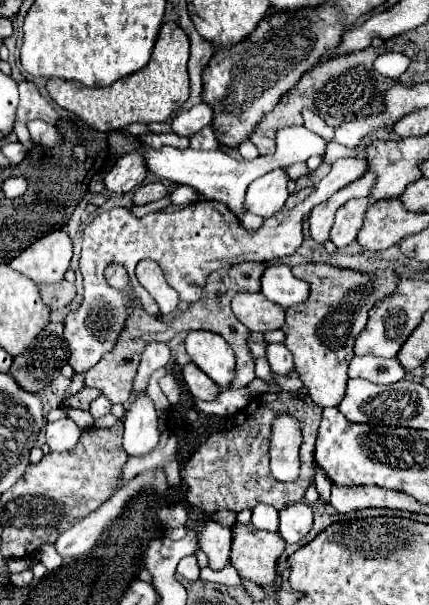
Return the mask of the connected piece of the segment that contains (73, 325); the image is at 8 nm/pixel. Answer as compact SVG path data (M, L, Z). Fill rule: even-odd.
M339 158L337 162L333 162L331 172L319 184L291 194L281 212L265 218L261 228L257 230L247 230L225 204L207 200L189 204L179 212L153 212L143 218L131 216L127 208L111 208L95 216L83 230L79 258L79 270L83 274L85 286L83 302L79 310L71 312L65 318L65 340L69 342L69 364L73 366L73 370L87 372L91 366L95 366L101 360L103 352L109 352L109 348L113 348L117 332L121 332L121 324L125 320L125 302L121 292L113 292L113 288L105 284L103 272L109 264L123 264L127 268L129 278L135 286L135 294L141 300L145 312L157 316L157 302L135 276L135 266L141 260L155 260L161 266L167 284L179 292L181 300L193 302L197 300L197 296L201 296L207 276L217 268L235 266L241 262L267 262L293 254L303 242L303 220L309 216L309 212L317 204L329 200L337 190L341 190L341 186L357 180L365 170L367 162L363 160Z

